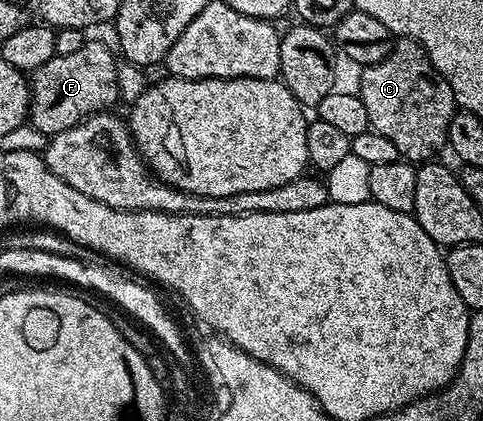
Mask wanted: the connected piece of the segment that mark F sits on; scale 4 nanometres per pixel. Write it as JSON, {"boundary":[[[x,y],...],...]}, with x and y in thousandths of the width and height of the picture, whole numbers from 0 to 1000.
{"boundary":[[[174,97],[159,124],[143,124],[143,133],[116,128],[85,162],[62,178],[64,257],[62,297],[99,323],[124,318],[176,287],[186,271],[209,271],[232,259],[238,240],[248,240],[244,209],[246,157],[238,138],[242,128],[213,100]]]}

